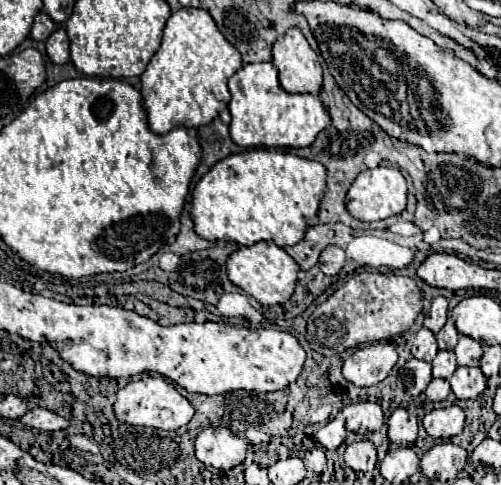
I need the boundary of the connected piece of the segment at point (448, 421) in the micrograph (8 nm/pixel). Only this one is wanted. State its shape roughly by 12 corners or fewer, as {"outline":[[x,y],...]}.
{"outline":[[459,405],[433,409],[423,427],[435,439],[463,433]]}

